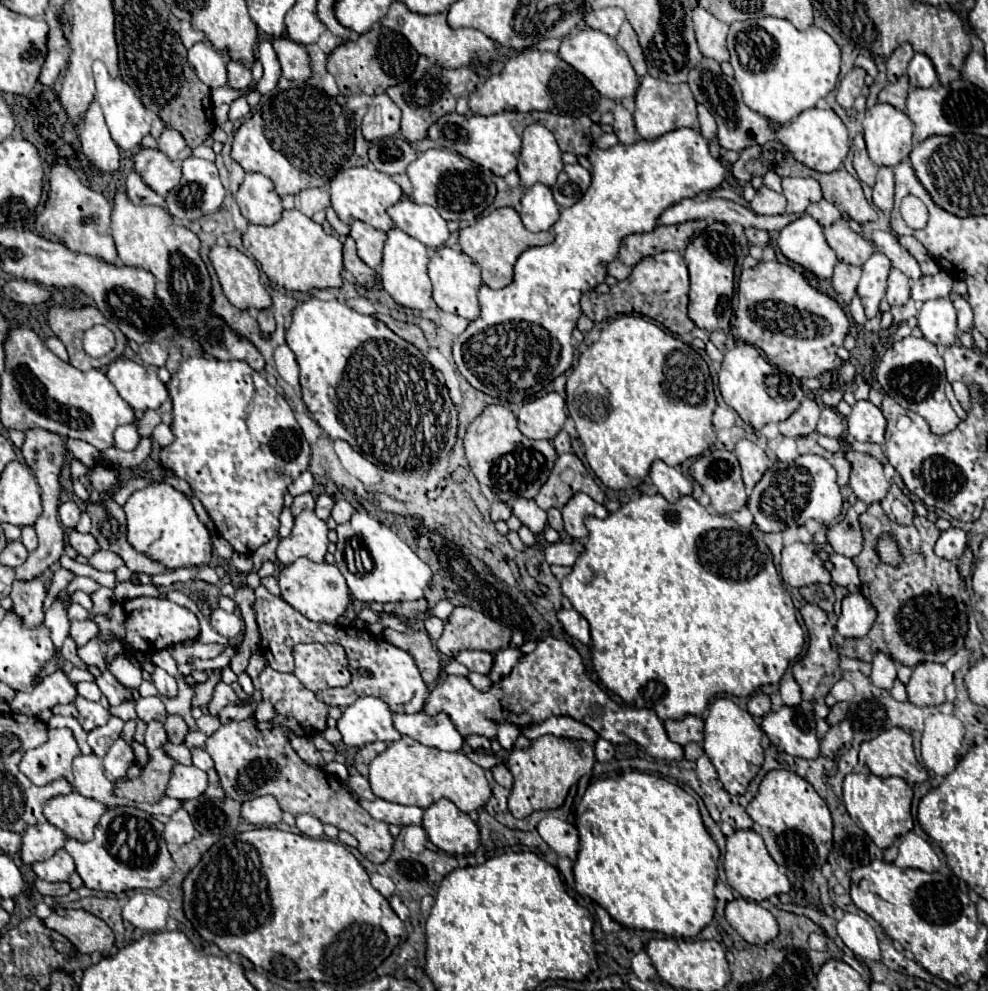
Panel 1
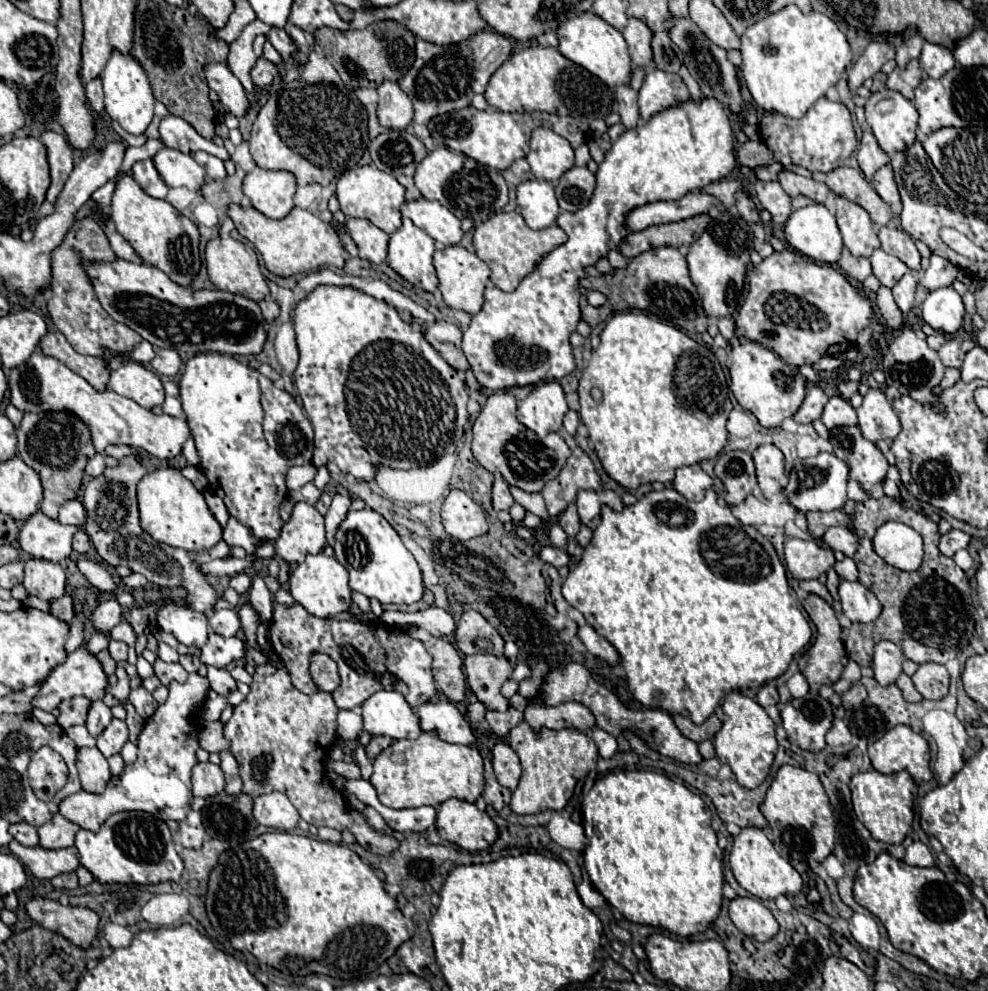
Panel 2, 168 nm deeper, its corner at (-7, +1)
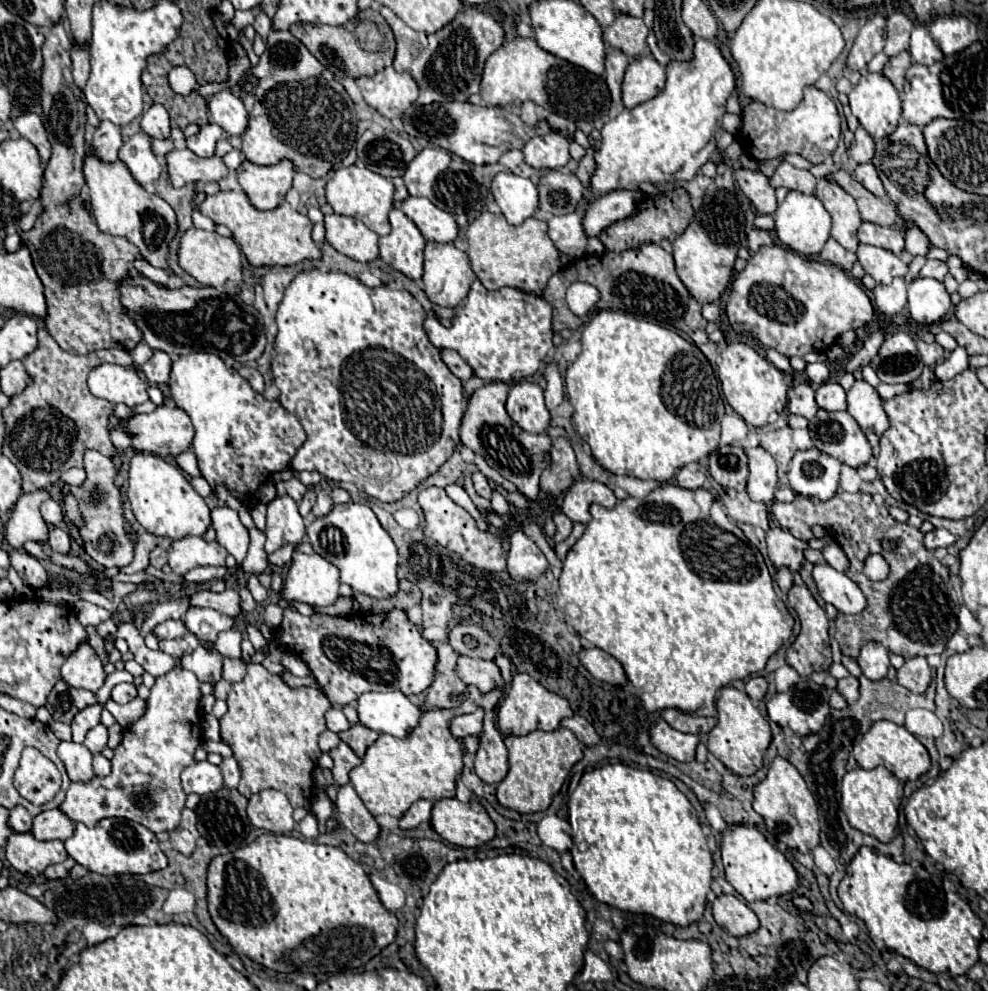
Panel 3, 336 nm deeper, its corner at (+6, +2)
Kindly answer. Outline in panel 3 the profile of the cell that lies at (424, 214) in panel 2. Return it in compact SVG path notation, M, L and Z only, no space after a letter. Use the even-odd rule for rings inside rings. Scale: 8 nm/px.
M406 198L400 210L418 226L426 240L454 242L458 236L458 224L450 212L436 208L428 198Z

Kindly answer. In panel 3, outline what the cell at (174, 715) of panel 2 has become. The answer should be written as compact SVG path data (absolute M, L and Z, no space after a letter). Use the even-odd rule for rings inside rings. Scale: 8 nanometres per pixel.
M172 668L168 674L158 676L154 688L150 690L146 714L136 720L130 728L124 730L124 738L120 746L114 750L112 758L112 774L106 778L92 778L88 782L72 782L66 800L62 802L60 810L74 822L84 822L88 828L98 824L102 818L126 818L146 826L150 832L170 832L178 826L180 812L186 802L186 794L180 784L180 774L186 766L194 764L194 752L202 744L200 736L200 682L198 678L186 668Z

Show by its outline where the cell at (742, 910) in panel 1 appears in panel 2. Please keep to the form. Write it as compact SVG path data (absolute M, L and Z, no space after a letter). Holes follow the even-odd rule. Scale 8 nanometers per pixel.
M751 897L733 899L729 905L729 917L741 933L761 943L779 933L779 923L775 921L773 913L761 901Z

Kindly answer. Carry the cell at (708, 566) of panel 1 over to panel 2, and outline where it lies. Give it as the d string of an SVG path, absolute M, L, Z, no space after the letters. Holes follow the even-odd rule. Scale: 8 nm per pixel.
M665 487L663 491L651 491L635 505L625 507L621 513L611 511L603 505L601 509L601 523L593 531L591 543L585 547L585 553L575 569L569 571L569 577L563 583L563 597L569 605L579 609L587 623L605 637L619 653L621 667L625 669L625 681L633 697L651 709L663 709L671 715L689 717L695 723L703 723L719 705L721 695L729 689L747 689L747 687L761 687L771 679L781 677L793 657L811 641L811 627L803 617L801 609L795 607L795 601L789 593L789 583L785 577L785 569L773 549L773 545L757 535L755 529L741 525L741 521L731 513L729 507L717 505L715 491L707 491L701 501L687 501L679 495L673 487Z

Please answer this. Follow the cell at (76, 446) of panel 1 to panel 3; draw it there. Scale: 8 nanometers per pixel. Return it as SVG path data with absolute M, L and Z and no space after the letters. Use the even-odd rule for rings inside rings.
M72 468L72 470L67 470L60 476L60 480L70 486L78 486L82 480L86 478L84 470L78 470L78 468Z

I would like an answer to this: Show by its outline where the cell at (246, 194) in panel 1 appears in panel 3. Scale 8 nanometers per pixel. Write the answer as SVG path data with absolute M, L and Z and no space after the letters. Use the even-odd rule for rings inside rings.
M244 160L236 170L242 190L260 210L274 210L284 202L286 192L292 188L294 172L290 160L280 160L272 166L258 166Z

